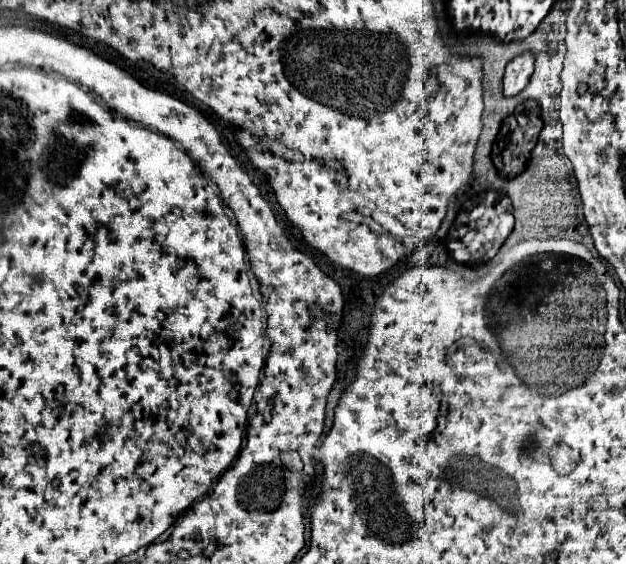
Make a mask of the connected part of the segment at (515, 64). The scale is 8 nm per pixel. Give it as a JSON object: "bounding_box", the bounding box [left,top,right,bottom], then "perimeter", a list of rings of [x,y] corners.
{"bounding_box":[503,51,535,97],"perimeter":[[[523,51],[521,55],[509,61],[505,69],[505,77],[503,77],[503,87],[507,97],[513,97],[521,89],[525,89],[525,85],[529,83],[533,75],[533,63],[535,63],[535,57],[531,51]]]}

